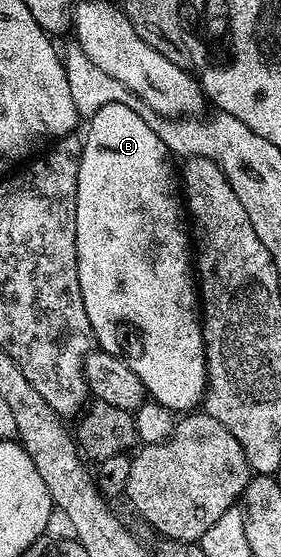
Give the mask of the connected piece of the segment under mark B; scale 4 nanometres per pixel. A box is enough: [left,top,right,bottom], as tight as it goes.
[77,103,207,413]

